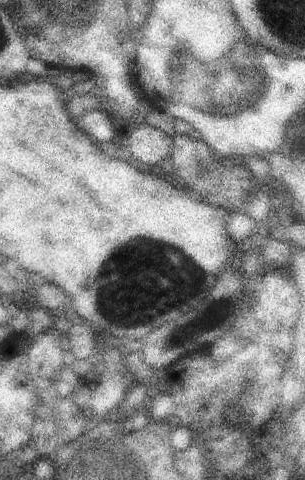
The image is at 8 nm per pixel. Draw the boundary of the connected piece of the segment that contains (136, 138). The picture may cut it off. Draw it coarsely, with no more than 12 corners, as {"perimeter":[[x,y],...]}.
{"perimeter":[[137,122],[123,156],[155,166],[171,156],[173,138]]}

